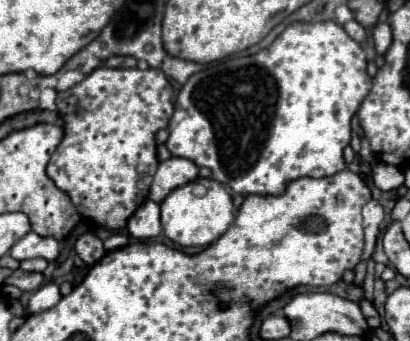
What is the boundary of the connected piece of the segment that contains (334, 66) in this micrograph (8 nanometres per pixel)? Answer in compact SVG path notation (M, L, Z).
M295 21L291 25L287 25L287 29L273 41L273 45L269 49L261 49L255 55L247 55L247 57L227 57L223 61L217 61L213 65L209 65L205 71L195 73L193 77L189 77L189 81L181 87L177 101L175 101L175 113L169 121L169 139L167 139L167 149L171 151L173 157L185 157L189 161L193 161L197 167L209 167L211 169L211 179L231 187L235 193L247 197L247 195L281 195L287 189L289 181L301 179L301 177L331 177L339 171L345 169L345 161L343 161L343 149L351 143L351 119L357 113L357 109L361 107L361 101L367 97L371 89L371 77L367 75L367 57L363 47L353 41L345 29L341 25L337 25L335 21Z

